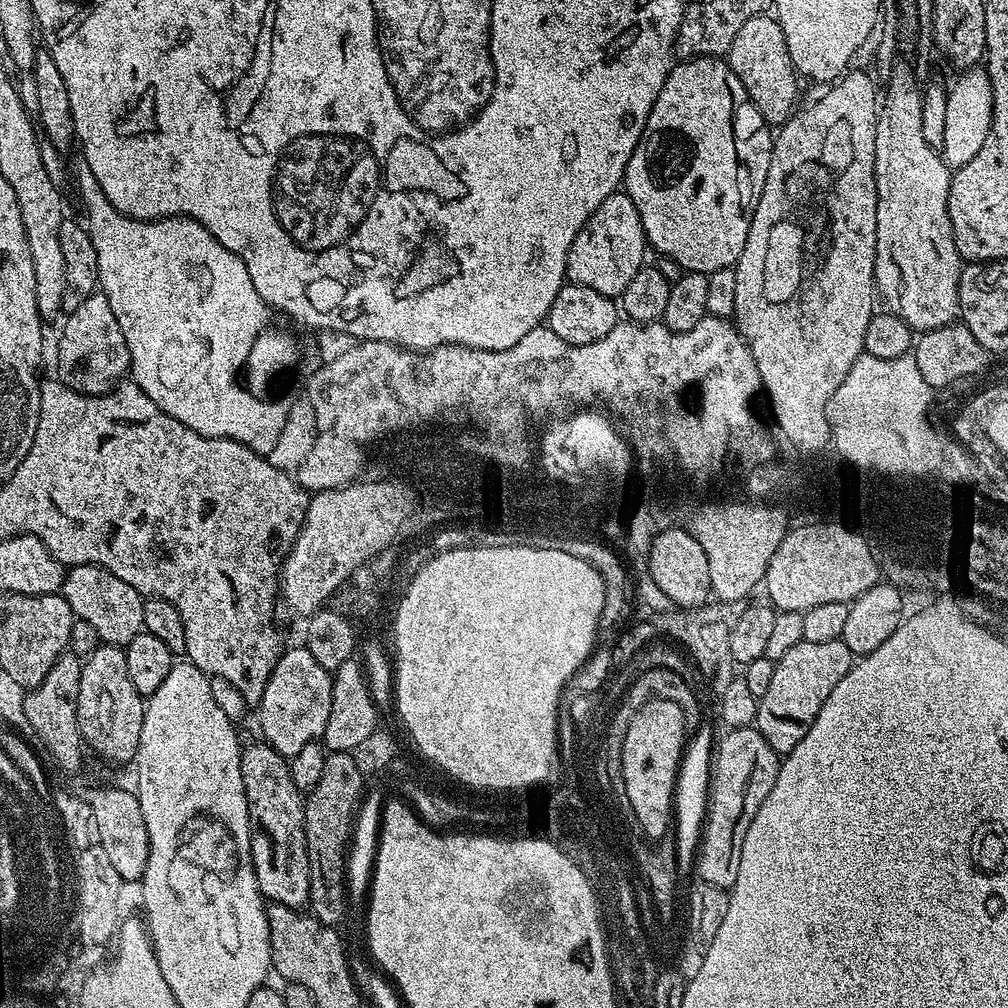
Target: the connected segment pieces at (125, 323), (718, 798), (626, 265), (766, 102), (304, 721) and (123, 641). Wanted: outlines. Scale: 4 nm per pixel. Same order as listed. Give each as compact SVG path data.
M83 158L71 161L70 172L73 179L74 176L76 178L76 188L80 191L80 200L84 203L85 214L88 215L86 227L94 242L94 250L98 254L99 291L109 302L114 317L118 320L119 329L122 330L122 335L126 340L131 364L131 379L143 390L146 398L150 398L150 402L154 402L154 406L166 410L166 414L170 414L170 418L178 418L178 422L182 422L182 426L190 426L190 430L202 434L206 438L230 438L234 442L242 442L259 456L267 458L274 450L274 446L277 445L282 428L286 426L288 409L284 404L271 404L268 398L254 395L241 381L240 384L236 381L236 375L239 372L241 375L242 369L248 363L248 355L254 342L269 327L268 315L270 315L268 304L260 297L258 290L254 290L250 270L246 270L242 258L238 258L233 252L226 250L226 246L222 246L222 242L218 242L218 238L214 238L214 234L210 234L210 230L206 230L206 226L202 226L196 220L191 220L188 216L166 216L162 220L135 220L122 214L106 198L106 194L102 194L102 186L98 186L98 178L94 178L94 174L90 174L90 166Z
M755 726L729 728L719 737L712 758L709 774L709 796L707 816L704 820L703 836L695 861L695 871L703 883L730 890L738 882L738 865L742 863L742 841L758 806L766 802L766 794L774 790L778 778L781 757L766 742L766 738Z
M617 190L590 214L582 230L578 230L578 238L574 238L570 246L566 276L573 284L590 286L590 290L598 290L598 294L618 298L626 286L630 286L630 278L645 267L644 252L646 241L642 218L638 218L638 206L634 206L627 192Z
M775 15L755 16L750 18L750 22L744 23L742 30L734 34L734 42L730 46L726 62L730 70L734 70L738 82L742 82L746 94L762 114L765 124L779 126L789 120L797 107L798 73L792 64L790 50L786 50L786 34L782 34L782 26L776 21Z
M307 646L299 647L289 647L281 652L280 661L274 666L258 705L260 732L264 735L261 737L285 758L298 754L302 746L317 743L323 737L330 718L333 673L318 666Z
M97 564L71 565L64 573L62 595L73 617L90 622L90 626L98 630L103 643L127 646L138 633L144 631L142 606L145 597L134 590L130 582L122 582L122 578L110 574L110 570L99 568Z

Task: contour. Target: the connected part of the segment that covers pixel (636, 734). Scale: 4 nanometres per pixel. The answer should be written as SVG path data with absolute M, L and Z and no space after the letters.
M651 700L642 706L626 730L621 746L620 776L629 799L631 815L636 824L640 823L639 831L645 835L664 838L673 827L676 774L686 745L684 731L686 725L682 710L669 700Z

